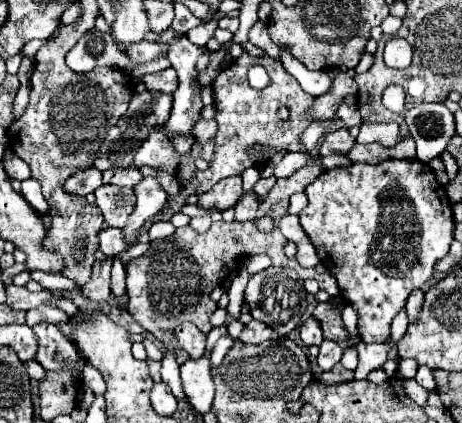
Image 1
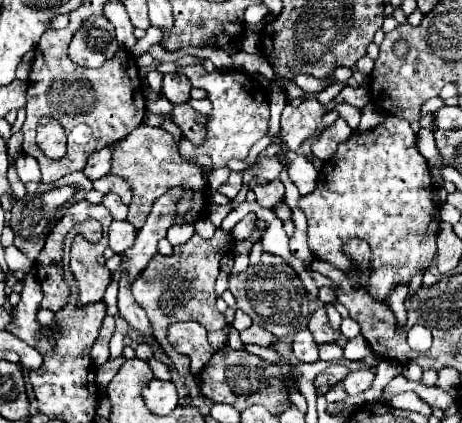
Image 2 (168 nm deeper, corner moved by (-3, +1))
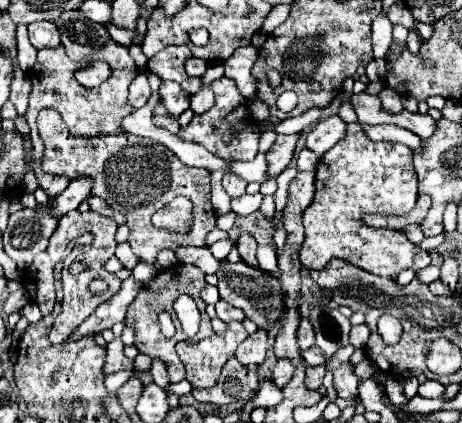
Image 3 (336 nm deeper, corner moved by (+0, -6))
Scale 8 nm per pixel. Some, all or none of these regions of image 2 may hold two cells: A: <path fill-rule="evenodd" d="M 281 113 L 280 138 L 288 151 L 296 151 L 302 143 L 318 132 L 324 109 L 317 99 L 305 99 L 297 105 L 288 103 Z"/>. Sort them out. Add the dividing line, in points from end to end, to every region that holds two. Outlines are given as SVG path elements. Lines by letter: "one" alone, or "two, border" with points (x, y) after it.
A: one

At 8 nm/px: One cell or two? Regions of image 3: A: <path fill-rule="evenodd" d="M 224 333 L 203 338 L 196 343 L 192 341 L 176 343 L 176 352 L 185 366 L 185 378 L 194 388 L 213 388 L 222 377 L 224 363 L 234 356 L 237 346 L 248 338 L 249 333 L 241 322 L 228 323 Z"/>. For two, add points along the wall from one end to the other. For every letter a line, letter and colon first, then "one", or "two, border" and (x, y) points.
A: one

